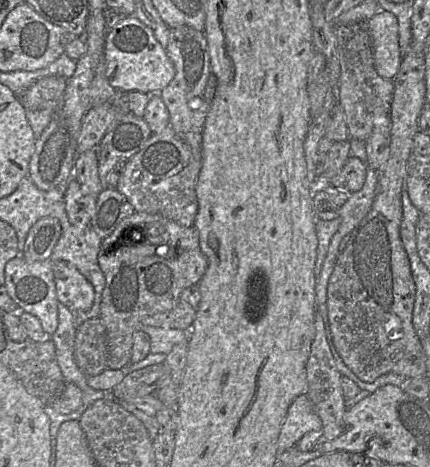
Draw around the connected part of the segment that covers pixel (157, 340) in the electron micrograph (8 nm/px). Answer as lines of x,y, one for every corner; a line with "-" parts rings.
141,324
140,330
150,337
150,351
144,359
139,362
130,362
124,368
130,368
130,372
144,368
148,365
164,362
175,345
188,338
188,330
177,328
161,328

